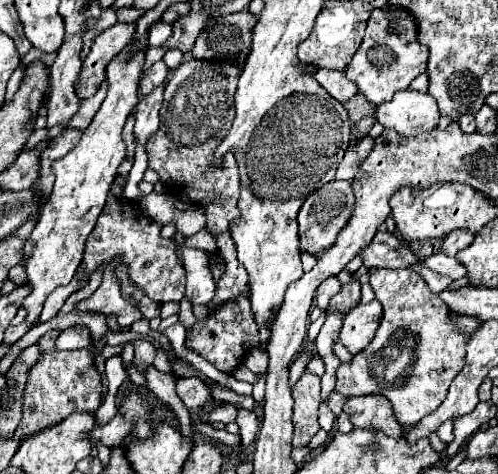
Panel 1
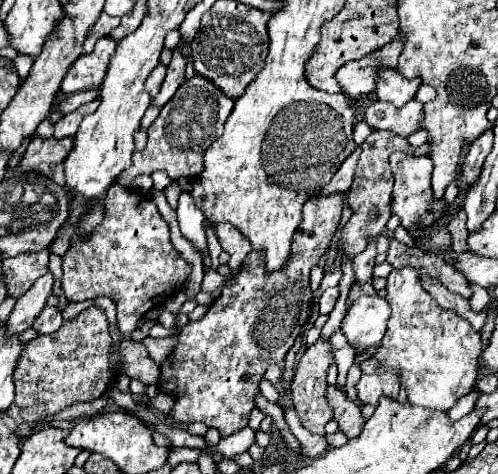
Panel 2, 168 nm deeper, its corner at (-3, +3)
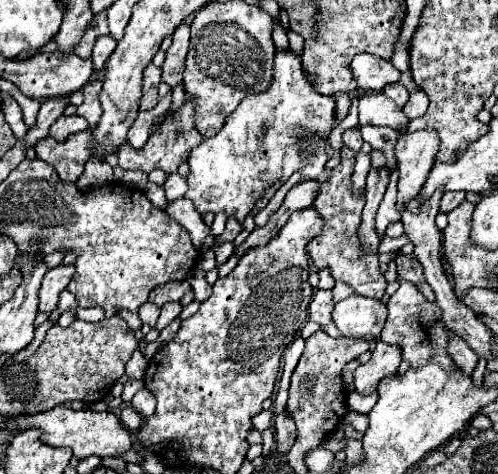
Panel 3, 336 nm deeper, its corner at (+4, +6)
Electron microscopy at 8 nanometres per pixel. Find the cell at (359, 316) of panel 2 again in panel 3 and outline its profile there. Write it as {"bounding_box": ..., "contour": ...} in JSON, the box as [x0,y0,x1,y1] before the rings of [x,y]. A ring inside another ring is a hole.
{"bounding_box":[333,294,387,338],"contour":[[[357,294],[337,302],[333,308],[333,324],[339,328],[343,336],[351,338],[363,338],[367,334],[379,338],[385,320],[387,306],[381,300]]]}

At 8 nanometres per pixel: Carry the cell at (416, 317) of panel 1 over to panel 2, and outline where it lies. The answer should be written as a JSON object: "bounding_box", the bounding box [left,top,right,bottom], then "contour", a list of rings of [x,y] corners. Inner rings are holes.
{"bounding_box":[362,267,482,411],"contour":[[[412,267],[404,269],[392,269],[386,277],[386,301],[392,307],[392,315],[388,319],[386,335],[382,337],[382,343],[378,351],[362,361],[364,373],[376,373],[380,367],[382,371],[396,371],[400,379],[400,387],[408,393],[408,403],[420,405],[432,411],[448,411],[460,397],[464,397],[476,383],[476,367],[478,357],[482,351],[480,333],[472,329],[472,325],[462,319],[456,311],[442,309],[428,291],[424,291],[420,275]]]}

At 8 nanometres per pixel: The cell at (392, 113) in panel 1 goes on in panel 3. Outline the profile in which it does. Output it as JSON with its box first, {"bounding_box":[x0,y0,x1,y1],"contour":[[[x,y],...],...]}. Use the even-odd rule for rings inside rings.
{"bounding_box":[359,94,407,128],"contour":[[[367,94],[359,100],[359,122],[361,126],[389,126],[397,128],[407,124],[407,116],[397,104],[393,104],[385,94]]]}

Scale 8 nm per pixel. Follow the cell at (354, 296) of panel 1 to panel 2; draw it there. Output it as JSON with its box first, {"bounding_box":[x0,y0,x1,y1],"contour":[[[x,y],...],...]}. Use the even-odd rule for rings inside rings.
{"bounding_box":[352,243,376,285],"contour":[[[370,243],[364,253],[356,255],[356,259],[352,261],[354,285],[360,285],[360,283],[368,283],[370,281],[372,269],[374,269],[374,259],[376,259],[376,243]]]}

